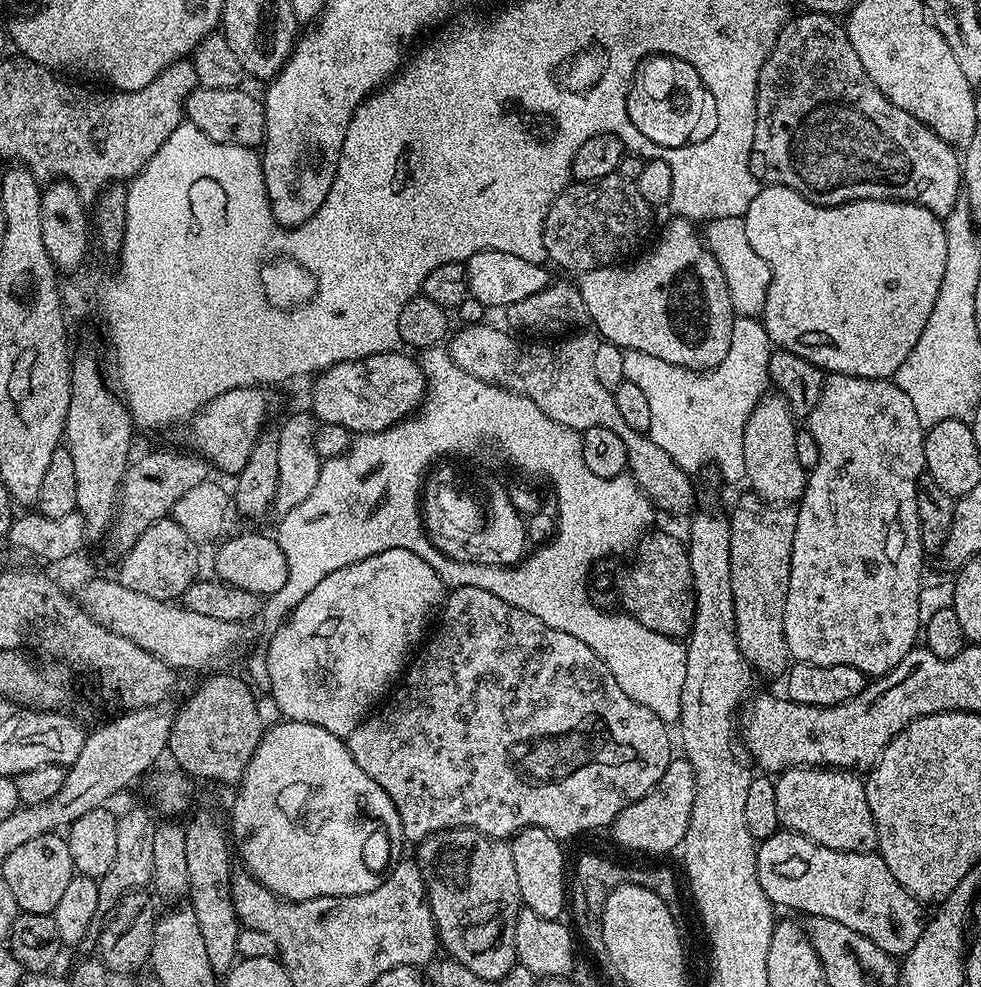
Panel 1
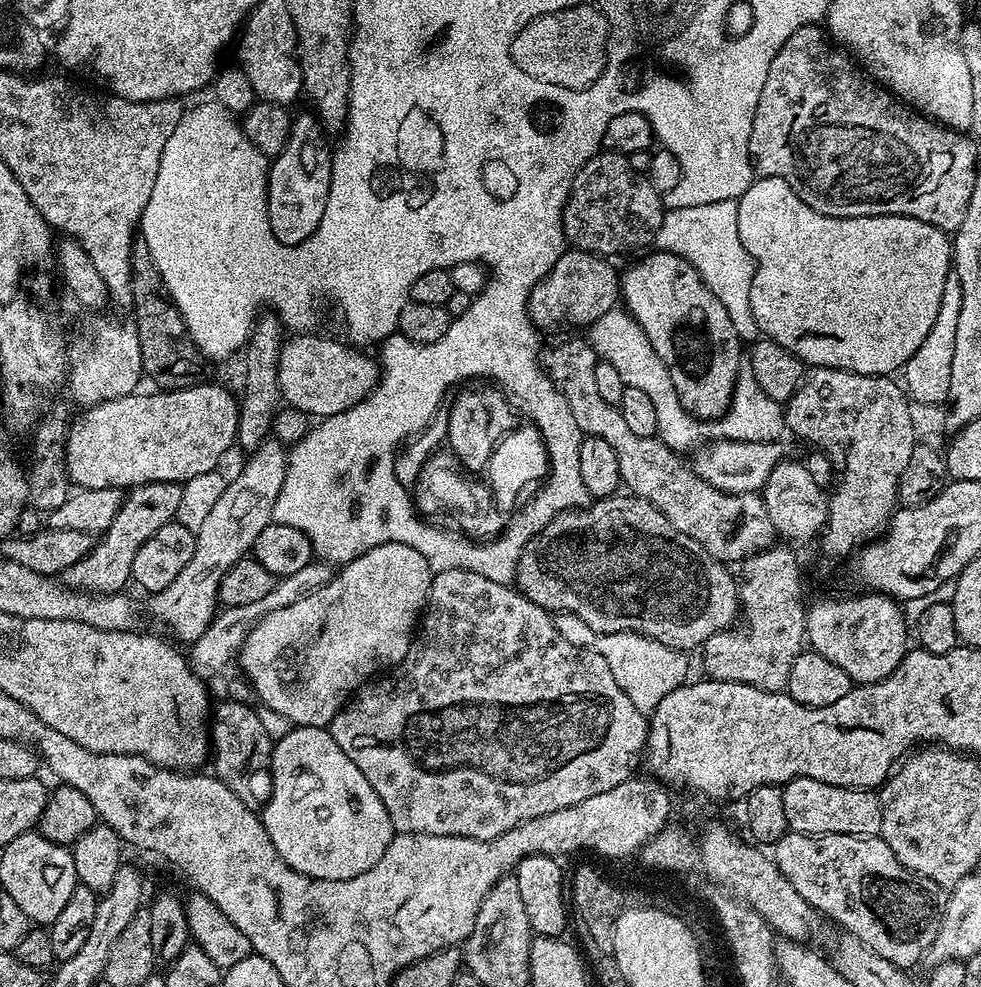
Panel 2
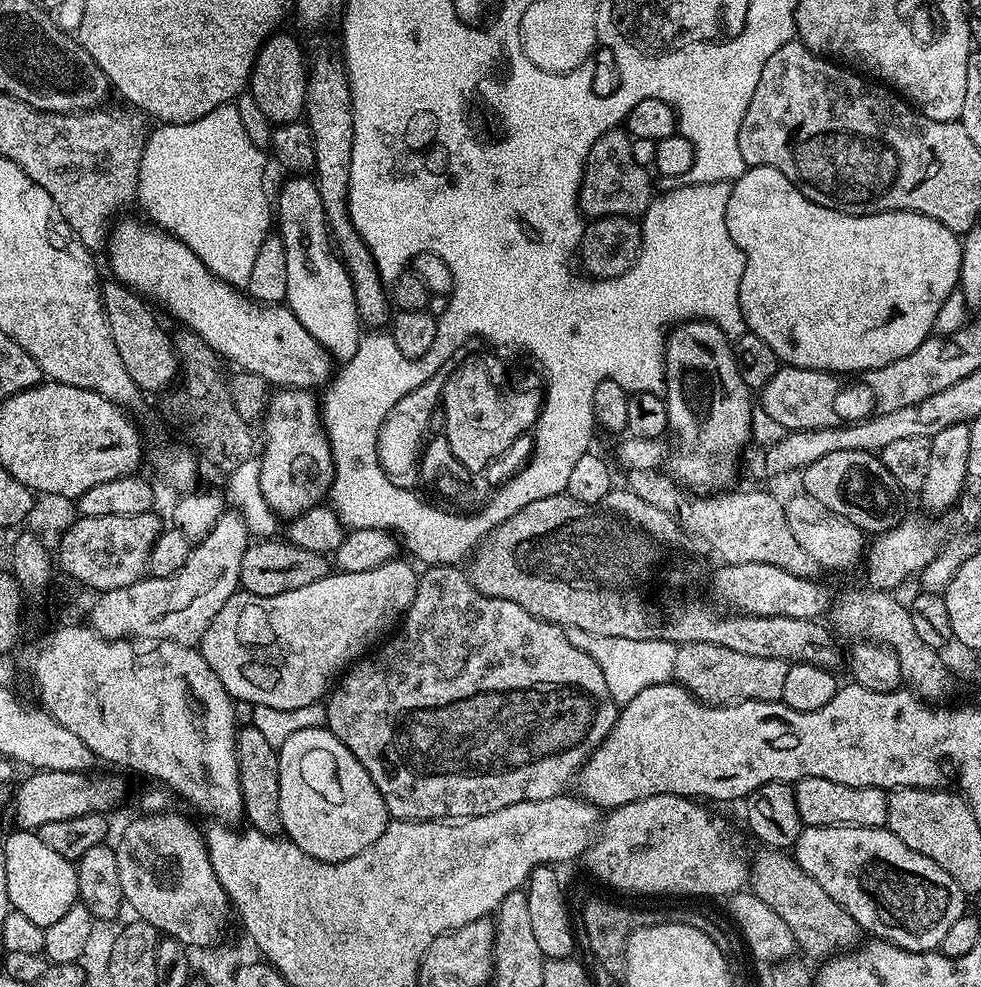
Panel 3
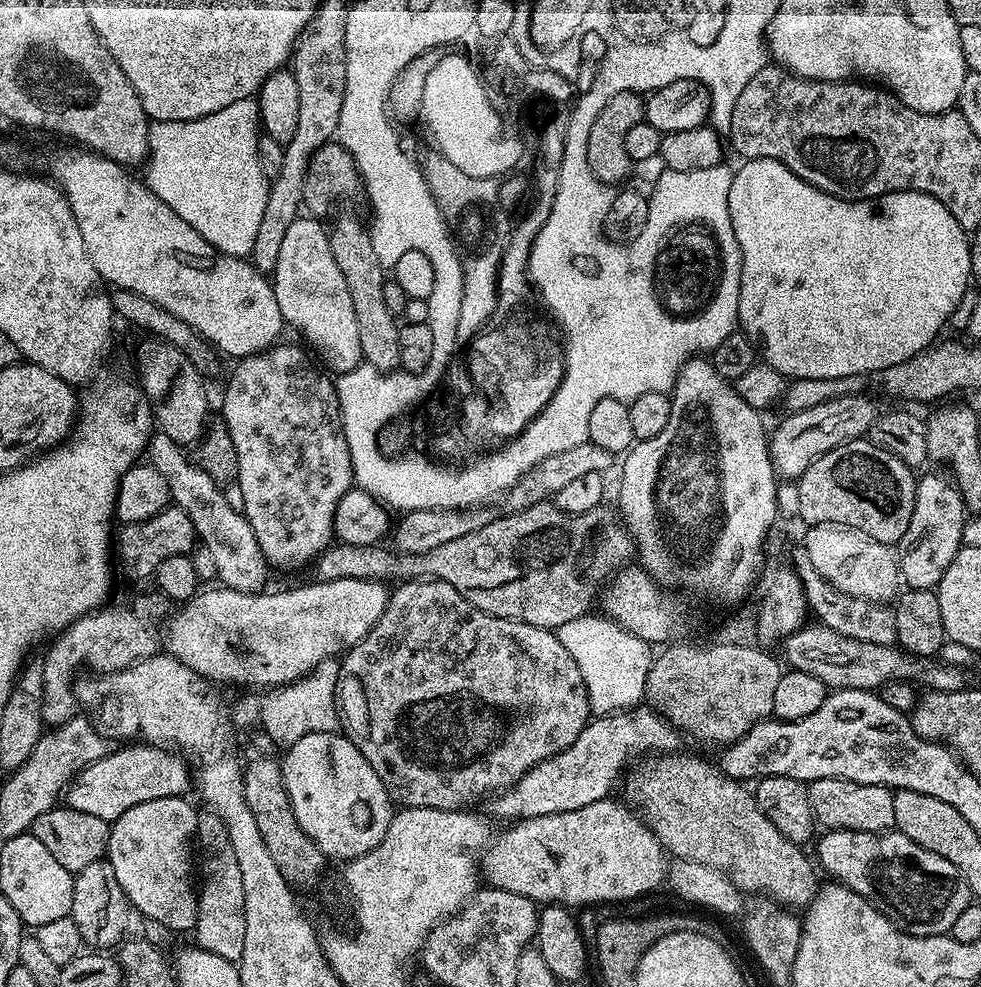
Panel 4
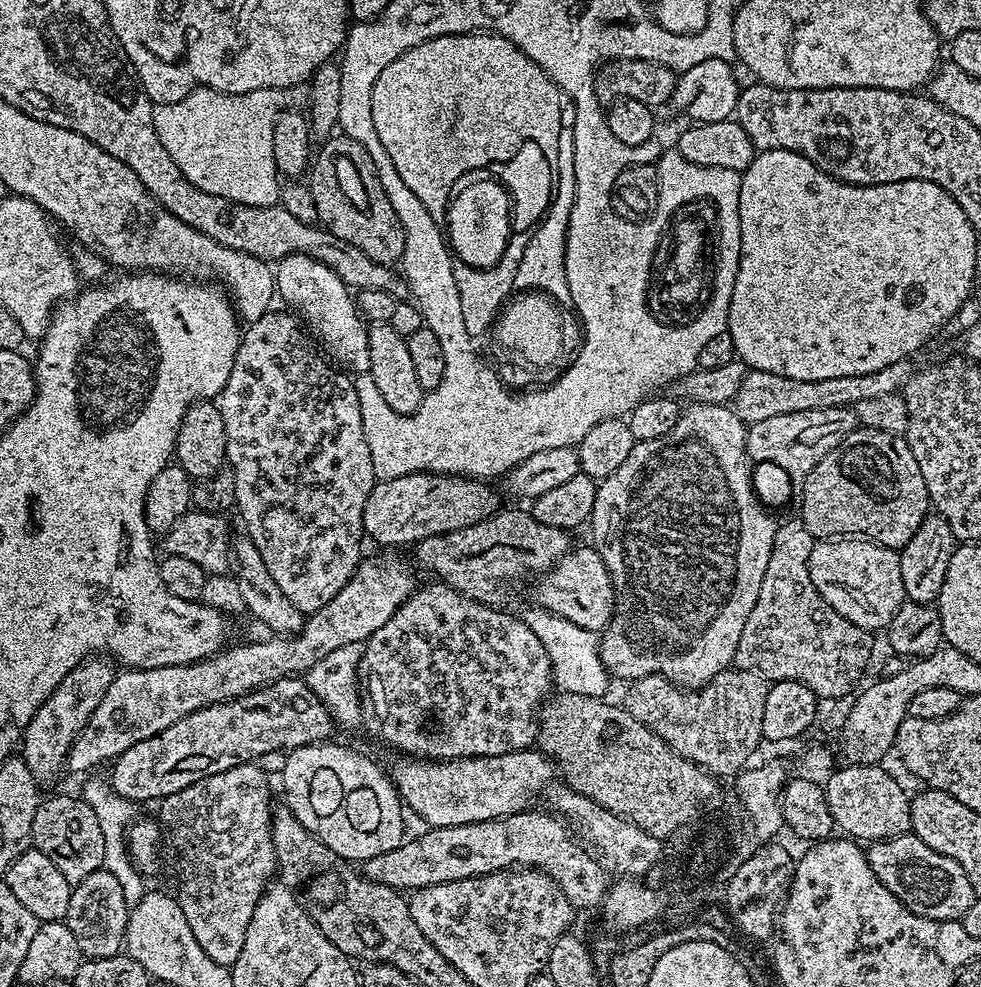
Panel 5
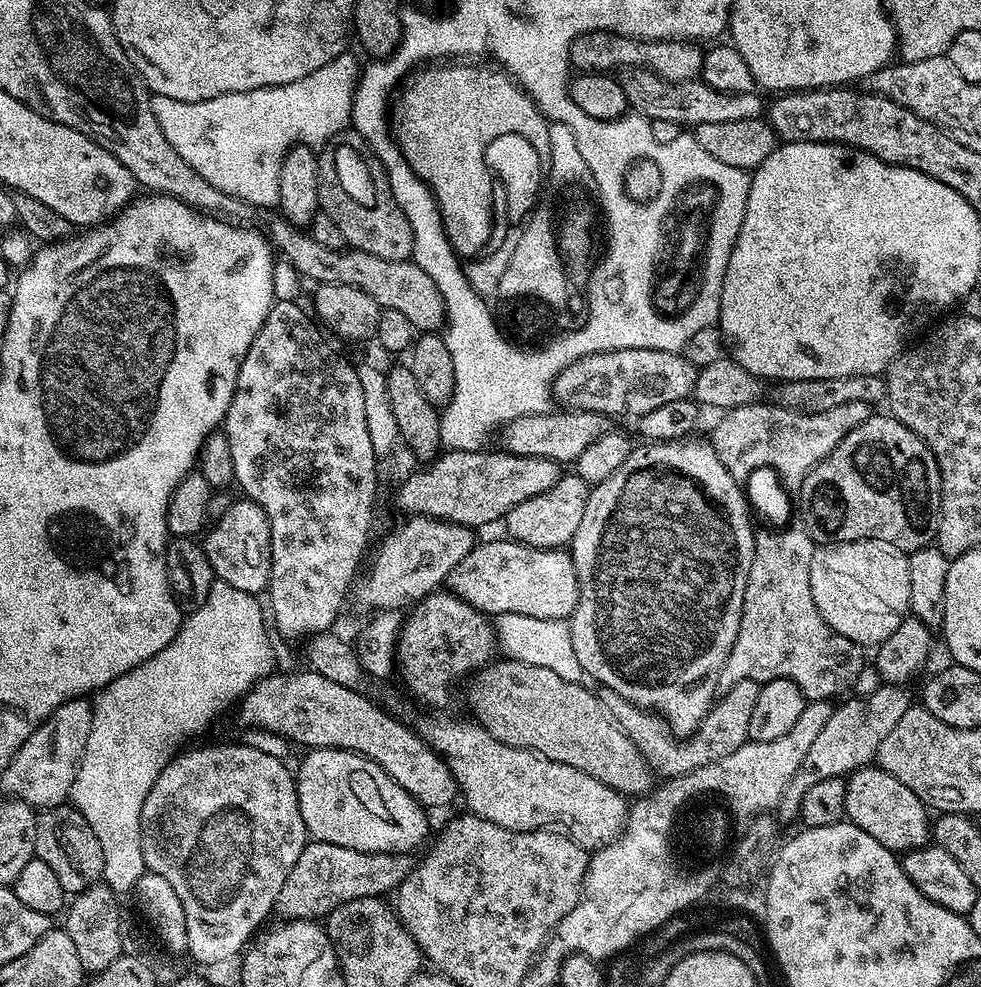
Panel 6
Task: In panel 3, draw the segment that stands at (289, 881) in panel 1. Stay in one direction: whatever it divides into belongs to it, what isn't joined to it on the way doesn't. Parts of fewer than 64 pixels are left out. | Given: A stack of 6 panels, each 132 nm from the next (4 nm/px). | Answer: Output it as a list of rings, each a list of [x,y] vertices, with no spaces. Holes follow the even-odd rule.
[[[327,727],[298,730],[298,734],[290,734],[290,738],[286,738],[278,751],[278,810],[284,827],[283,835],[292,840],[298,850],[322,862],[342,862],[354,858],[354,854],[362,854],[366,846],[378,842],[390,819],[382,794],[378,794],[378,786],[374,786],[362,762],[358,762],[358,758],[346,750],[333,732],[328,731]]]

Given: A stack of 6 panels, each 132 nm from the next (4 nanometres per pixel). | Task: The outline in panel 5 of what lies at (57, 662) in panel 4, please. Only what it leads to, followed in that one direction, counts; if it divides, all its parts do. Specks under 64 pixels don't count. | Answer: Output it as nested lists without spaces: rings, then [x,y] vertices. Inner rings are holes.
[[[103,654],[89,656],[81,664],[74,666],[74,670],[70,670],[70,674],[62,678],[54,694],[50,694],[50,698],[46,698],[42,706],[38,706],[38,712],[34,714],[34,718],[30,718],[22,737],[22,757],[36,781],[52,780],[60,771],[65,771],[68,755],[78,734],[86,726],[90,714],[94,714],[94,706],[102,702],[117,671],[117,665],[109,657]]]

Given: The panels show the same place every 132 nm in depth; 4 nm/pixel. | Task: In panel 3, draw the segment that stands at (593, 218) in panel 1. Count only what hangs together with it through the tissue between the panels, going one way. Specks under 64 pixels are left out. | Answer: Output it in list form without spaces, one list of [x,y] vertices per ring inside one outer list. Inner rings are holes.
[[[623,127],[611,128],[594,146],[590,146],[590,154],[584,160],[588,170],[585,177],[584,208],[594,213],[596,220],[606,218],[614,212],[645,211],[654,197],[652,180],[648,177],[649,169],[645,165],[634,162],[633,139]]]

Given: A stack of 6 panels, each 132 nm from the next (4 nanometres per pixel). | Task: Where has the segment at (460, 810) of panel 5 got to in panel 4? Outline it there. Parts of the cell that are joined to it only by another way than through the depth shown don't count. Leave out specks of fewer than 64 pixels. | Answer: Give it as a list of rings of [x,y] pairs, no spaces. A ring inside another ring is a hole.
[[[651,706],[613,712],[611,716],[597,715],[589,719],[582,734],[570,742],[566,751],[546,758],[546,762],[531,768],[517,784],[493,795],[492,812],[500,820],[515,822],[577,810],[592,802],[607,800],[613,795],[612,787],[621,783],[624,767],[631,760],[639,761],[649,754],[675,753],[680,740],[681,733]]]

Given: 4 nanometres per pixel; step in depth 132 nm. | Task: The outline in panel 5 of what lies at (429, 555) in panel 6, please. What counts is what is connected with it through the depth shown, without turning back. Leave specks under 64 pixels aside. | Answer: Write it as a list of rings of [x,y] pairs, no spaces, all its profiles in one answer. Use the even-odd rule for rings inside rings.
[[[372,556],[361,559],[360,565],[354,570],[354,574],[322,606],[322,610],[311,613],[305,619],[300,632],[295,632],[292,636],[273,635],[272,640],[256,640],[253,644],[236,644],[225,647],[216,653],[215,656],[209,656],[207,660],[196,660],[192,664],[179,664],[178,666],[162,666],[161,668],[129,668],[127,670],[117,671],[114,682],[110,682],[106,695],[102,697],[102,702],[94,706],[94,714],[86,722],[86,726],[78,734],[74,746],[68,755],[66,765],[67,771],[88,772],[98,764],[111,762],[120,756],[134,742],[142,742],[162,730],[166,726],[174,726],[186,714],[194,714],[194,710],[202,710],[211,704],[233,700],[247,692],[253,692],[256,688],[265,688],[268,684],[273,684],[275,680],[281,680],[287,676],[299,677],[314,666],[316,660],[326,658],[334,650],[339,650],[341,646],[350,646],[351,644],[363,644],[374,634],[374,630],[379,630],[381,626],[386,626],[394,614],[416,591],[418,581],[416,576],[399,560],[396,556]]]

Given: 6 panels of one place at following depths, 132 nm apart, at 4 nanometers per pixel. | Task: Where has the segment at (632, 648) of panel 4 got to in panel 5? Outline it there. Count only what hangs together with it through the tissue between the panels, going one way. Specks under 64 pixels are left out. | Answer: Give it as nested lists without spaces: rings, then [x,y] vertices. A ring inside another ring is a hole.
[[[532,606],[528,613],[523,613],[522,618],[526,626],[534,630],[538,642],[546,646],[546,654],[552,663],[554,684],[559,691],[583,696],[603,697],[605,695],[604,691],[608,688],[610,673],[604,667],[600,657],[597,633],[586,630],[582,626],[574,626],[574,622],[539,606]]]

